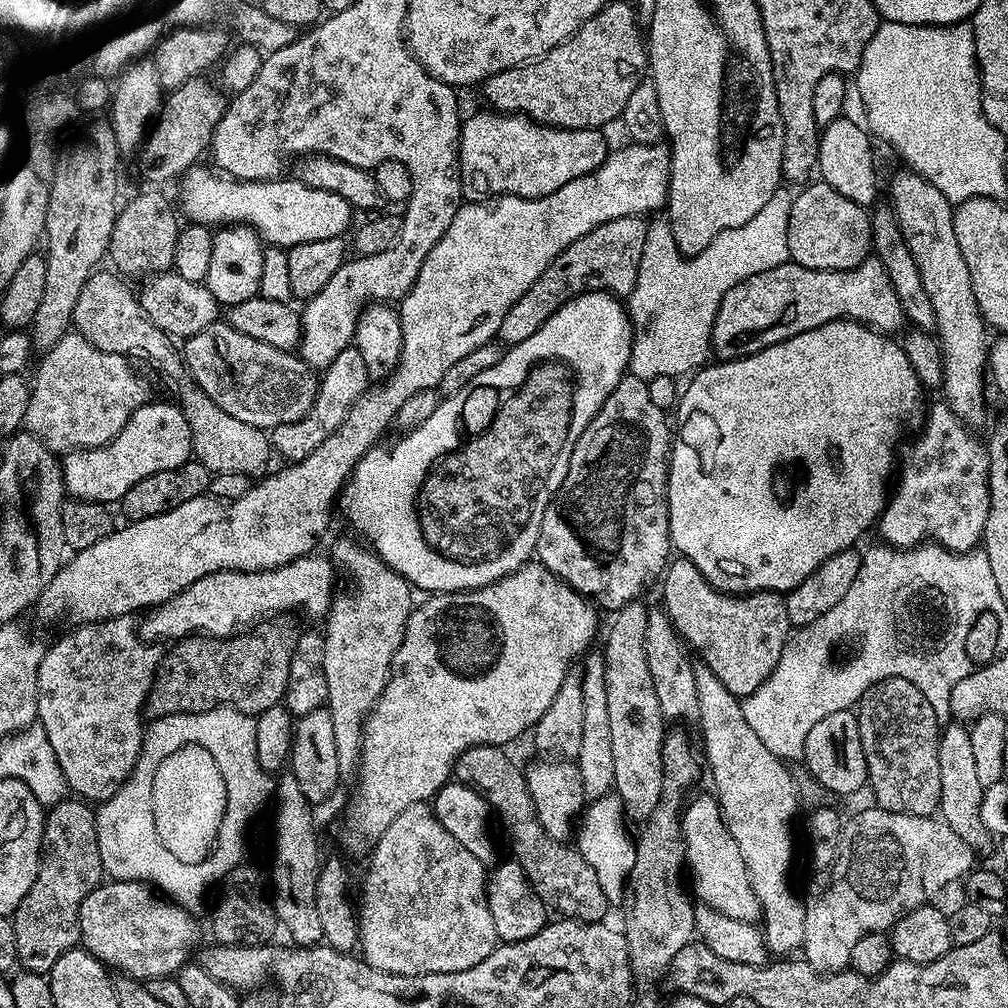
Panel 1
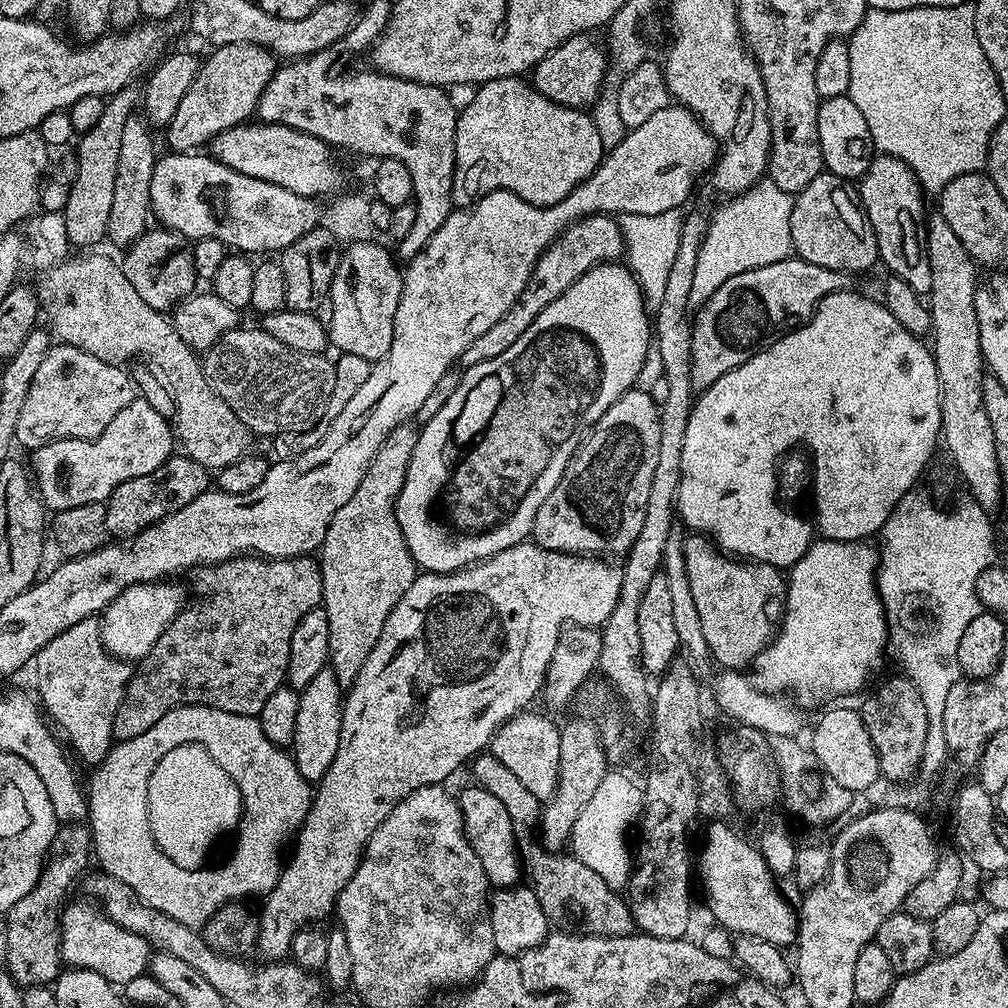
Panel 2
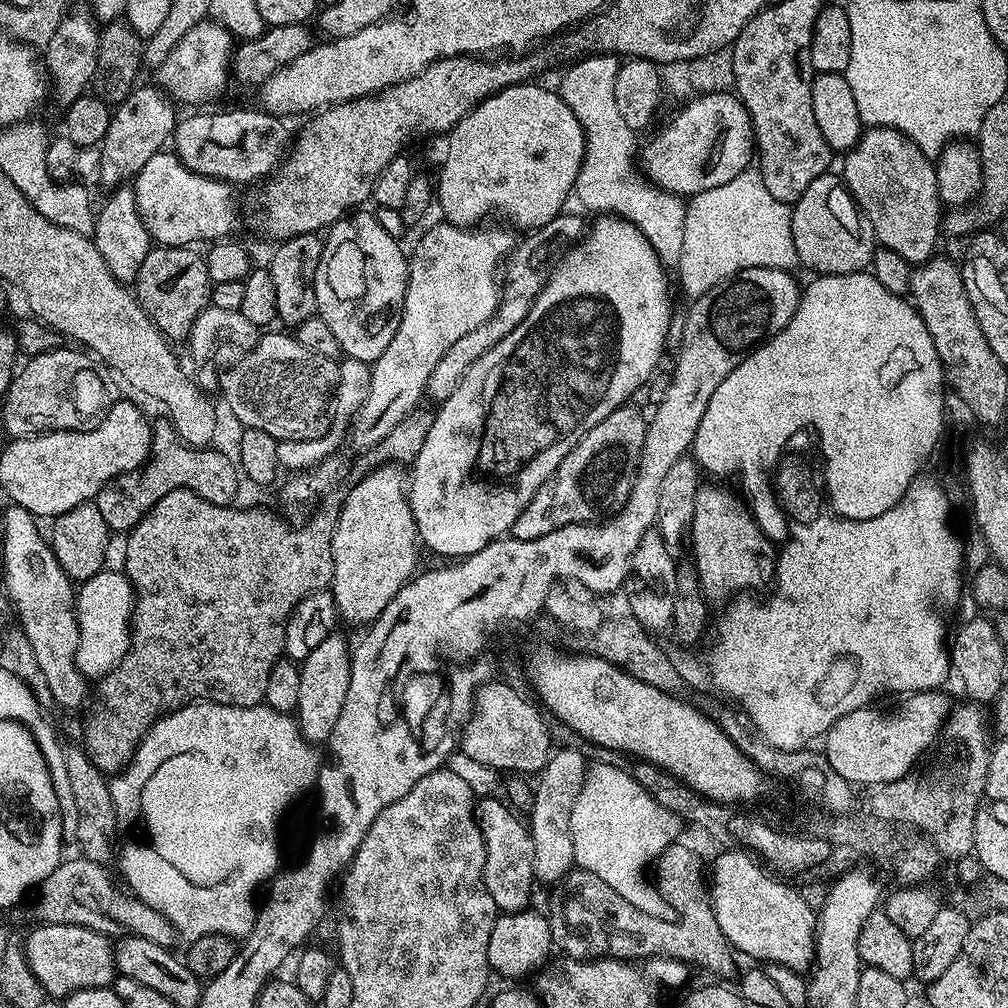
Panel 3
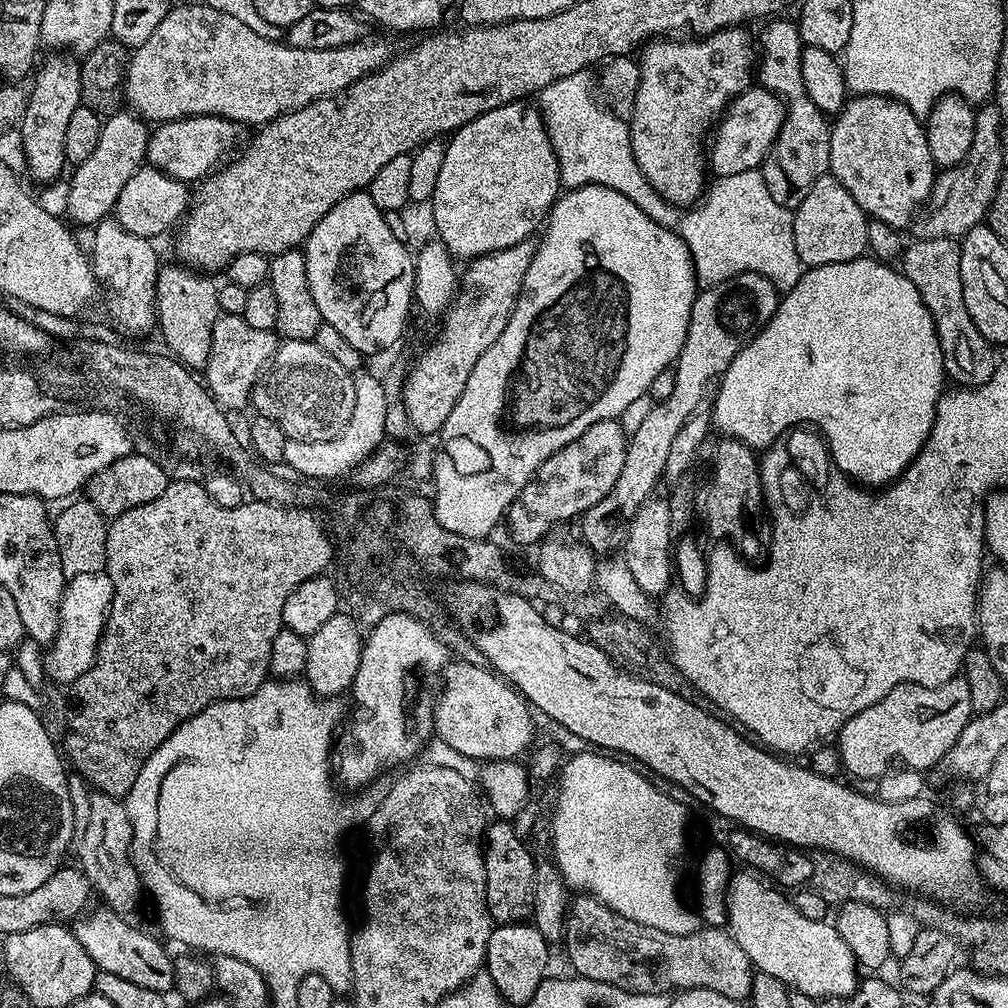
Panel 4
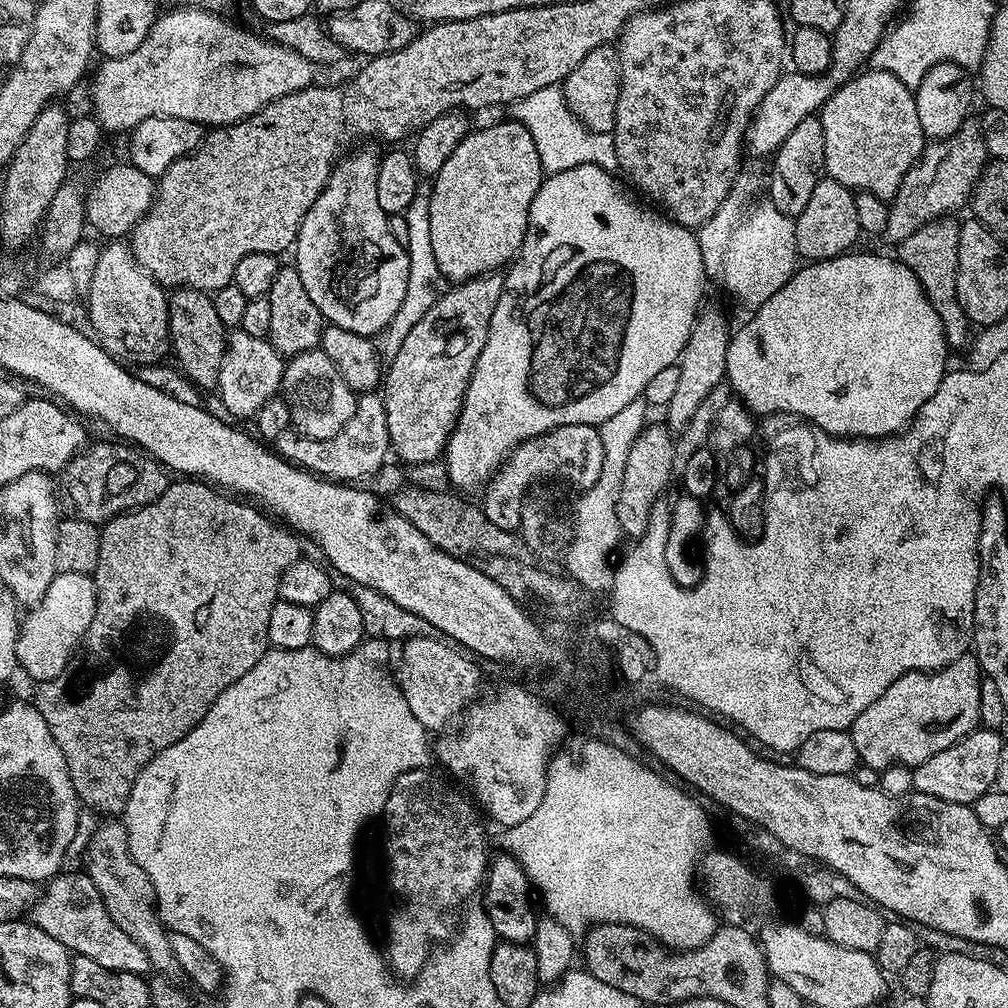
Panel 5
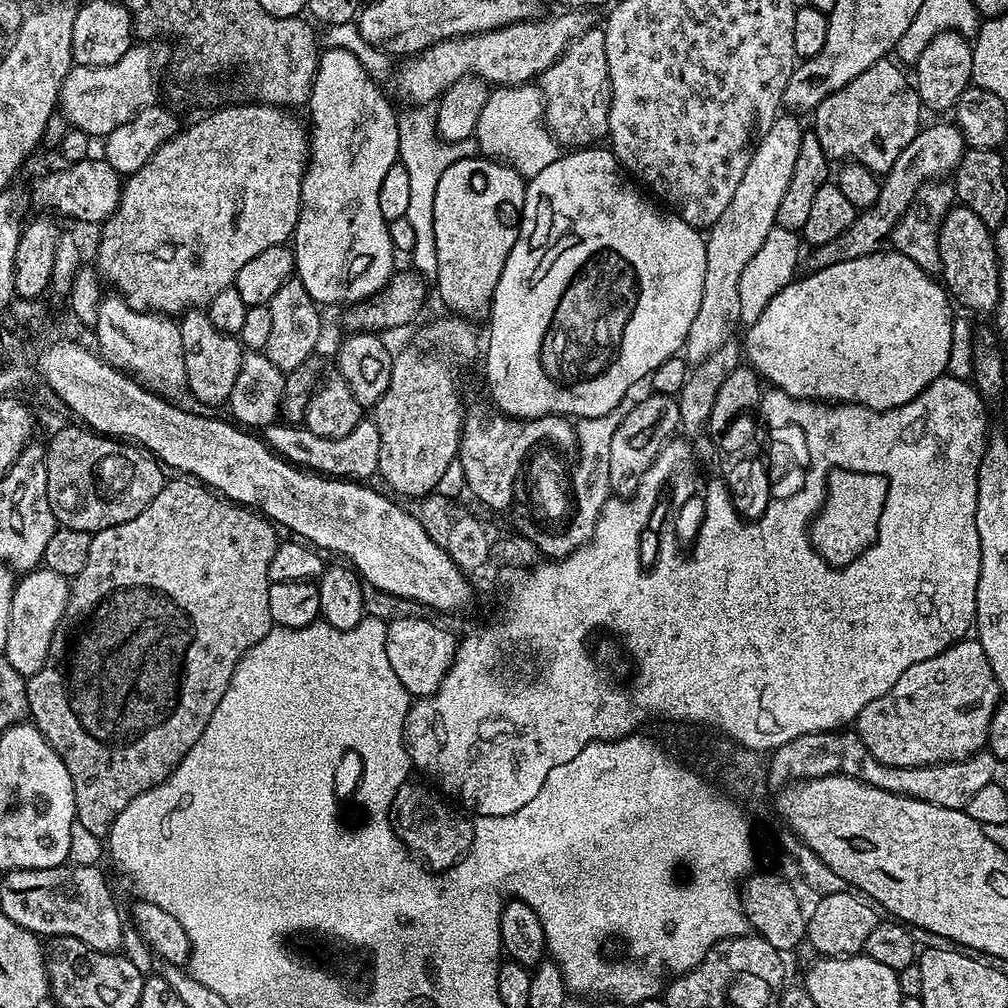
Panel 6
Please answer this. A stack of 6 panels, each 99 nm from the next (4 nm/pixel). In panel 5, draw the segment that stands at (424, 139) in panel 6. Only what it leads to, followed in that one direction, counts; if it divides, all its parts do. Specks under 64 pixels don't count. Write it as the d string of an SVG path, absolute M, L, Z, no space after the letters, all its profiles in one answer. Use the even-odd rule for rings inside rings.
M417 191L414 202L410 202L408 211L403 213L410 230L410 242L406 245L410 258L410 278L406 282L406 298L402 298L402 306L398 306L398 314L390 318L390 322L381 332L377 332L374 339L376 349L381 361L391 362L394 354L402 347L402 341L410 330L414 330L415 324L430 311L430 306L438 302L447 294L450 281L438 270L438 262L434 258L434 250L430 243L430 206L428 205L428 192Z

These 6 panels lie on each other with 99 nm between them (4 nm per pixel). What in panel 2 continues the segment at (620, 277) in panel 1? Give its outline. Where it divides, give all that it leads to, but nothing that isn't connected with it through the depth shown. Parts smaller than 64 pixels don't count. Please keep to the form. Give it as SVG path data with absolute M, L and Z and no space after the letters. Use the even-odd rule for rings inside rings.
M611 215L583 216L576 223L571 224L540 255L540 260L534 266L516 305L506 314L502 314L502 318L498 318L498 322L494 322L494 326L490 326L486 334L474 338L474 342L466 346L459 363L471 366L479 364L481 360L498 358L498 354L502 354L509 346L514 346L514 342L518 342L518 338L522 338L523 332L530 327L530 322L534 322L534 318L538 318L538 314L542 314L542 310L546 310L546 306L550 306L554 298L558 298L571 284L578 282L582 274L586 274L599 264L619 261L625 252L622 230Z

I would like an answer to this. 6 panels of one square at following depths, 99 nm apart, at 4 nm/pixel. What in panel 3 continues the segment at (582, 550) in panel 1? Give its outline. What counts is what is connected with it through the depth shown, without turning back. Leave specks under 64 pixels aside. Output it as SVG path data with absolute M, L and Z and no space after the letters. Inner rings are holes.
M632 407L614 410L581 438L574 450L559 463L552 479L547 480L537 492L542 513L522 512L512 527L510 534L513 539L532 541L558 524L566 525L568 520L595 523L603 517L602 514L617 511L628 501L628 495L636 481L648 429L646 416Z

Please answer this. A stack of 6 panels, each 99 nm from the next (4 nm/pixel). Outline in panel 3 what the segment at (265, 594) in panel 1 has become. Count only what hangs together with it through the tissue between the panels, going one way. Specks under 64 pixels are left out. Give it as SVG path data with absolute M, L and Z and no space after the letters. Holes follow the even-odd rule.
M105 570L94 574L94 578L83 581L74 596L74 611L80 645L76 655L78 670L89 678L105 676L122 658L128 649L130 629L132 627L132 610L136 603L136 593L132 583L123 571Z

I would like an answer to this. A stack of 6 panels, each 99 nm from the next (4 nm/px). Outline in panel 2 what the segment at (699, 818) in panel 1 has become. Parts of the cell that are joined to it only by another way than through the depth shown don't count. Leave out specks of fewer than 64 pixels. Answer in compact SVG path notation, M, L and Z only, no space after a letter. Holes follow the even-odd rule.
M712 822L707 826L708 841L698 856L698 880L704 883L708 908L712 916L733 934L753 936L779 946L795 945L798 916L776 889L774 873L768 869L755 843L747 844L727 823Z

